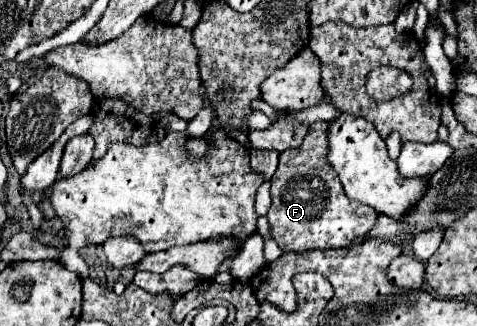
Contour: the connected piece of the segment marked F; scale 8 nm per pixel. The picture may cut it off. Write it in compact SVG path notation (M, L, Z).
M319 121L313 125L313 129L307 131L303 143L295 149L287 149L279 155L279 167L271 179L271 209L267 213L269 219L269 235L275 239L275 243L283 251L309 251L309 249L337 249L347 247L355 237L365 235L377 219L377 213L359 201L351 201L333 169L325 161L327 153L327 141L325 141L325 121Z

